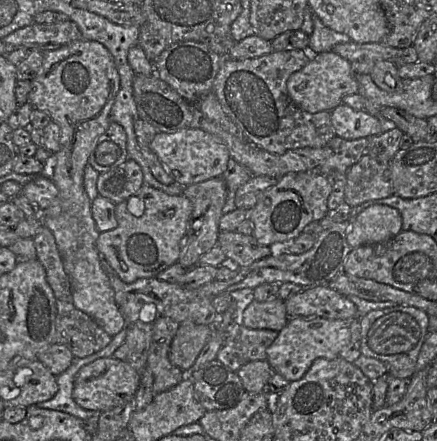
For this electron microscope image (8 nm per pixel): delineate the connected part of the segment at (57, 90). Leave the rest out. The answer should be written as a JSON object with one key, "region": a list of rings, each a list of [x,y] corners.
{"region":[[[80,39],[57,50],[44,53],[44,61],[38,75],[31,81],[28,102],[33,108],[46,112],[60,127],[60,150],[53,154],[57,158],[52,180],[58,189],[54,203],[42,211],[42,222],[50,229],[69,277],[74,306],[90,316],[107,334],[117,335],[127,327],[115,302],[115,292],[108,275],[100,262],[100,252],[96,242],[100,232],[92,216],[92,201],[89,199],[83,183],[84,169],[89,161],[95,142],[110,125],[110,111],[120,89],[120,76],[111,53],[97,41]]]}

